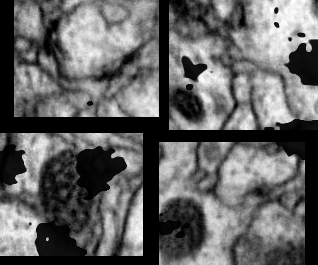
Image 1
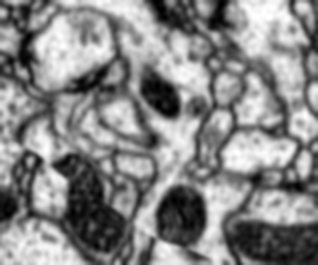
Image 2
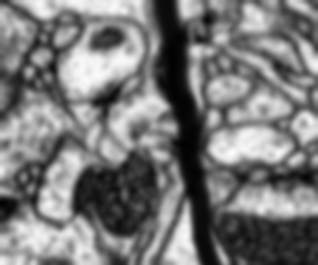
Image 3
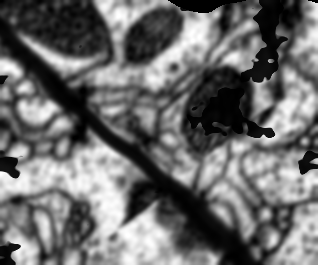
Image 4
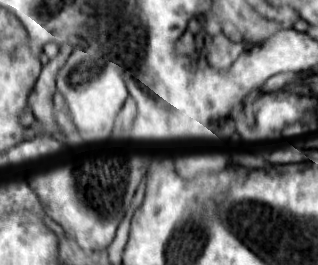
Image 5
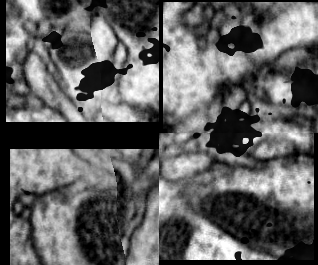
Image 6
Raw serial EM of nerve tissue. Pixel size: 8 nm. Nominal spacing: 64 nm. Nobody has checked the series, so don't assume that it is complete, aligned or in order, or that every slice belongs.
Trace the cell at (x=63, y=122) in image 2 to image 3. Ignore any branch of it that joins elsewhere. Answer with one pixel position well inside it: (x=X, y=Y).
(x=86, y=114)

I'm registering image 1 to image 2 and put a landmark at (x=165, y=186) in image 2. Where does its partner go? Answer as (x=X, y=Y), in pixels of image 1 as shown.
(x=164, y=199)

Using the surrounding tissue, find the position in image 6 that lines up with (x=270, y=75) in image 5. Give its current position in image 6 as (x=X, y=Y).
(x=282, y=52)

